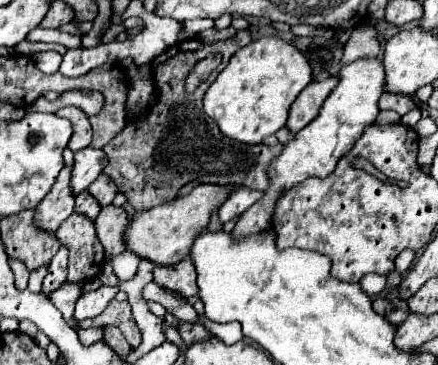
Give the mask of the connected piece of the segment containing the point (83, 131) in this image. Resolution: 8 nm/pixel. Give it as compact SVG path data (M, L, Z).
M64 107L60 111L56 111L58 117L66 117L70 123L72 123L72 137L68 141L68 149L70 151L80 151L84 147L90 145L90 123L88 123L88 117L84 115L84 111L76 109L76 107Z

